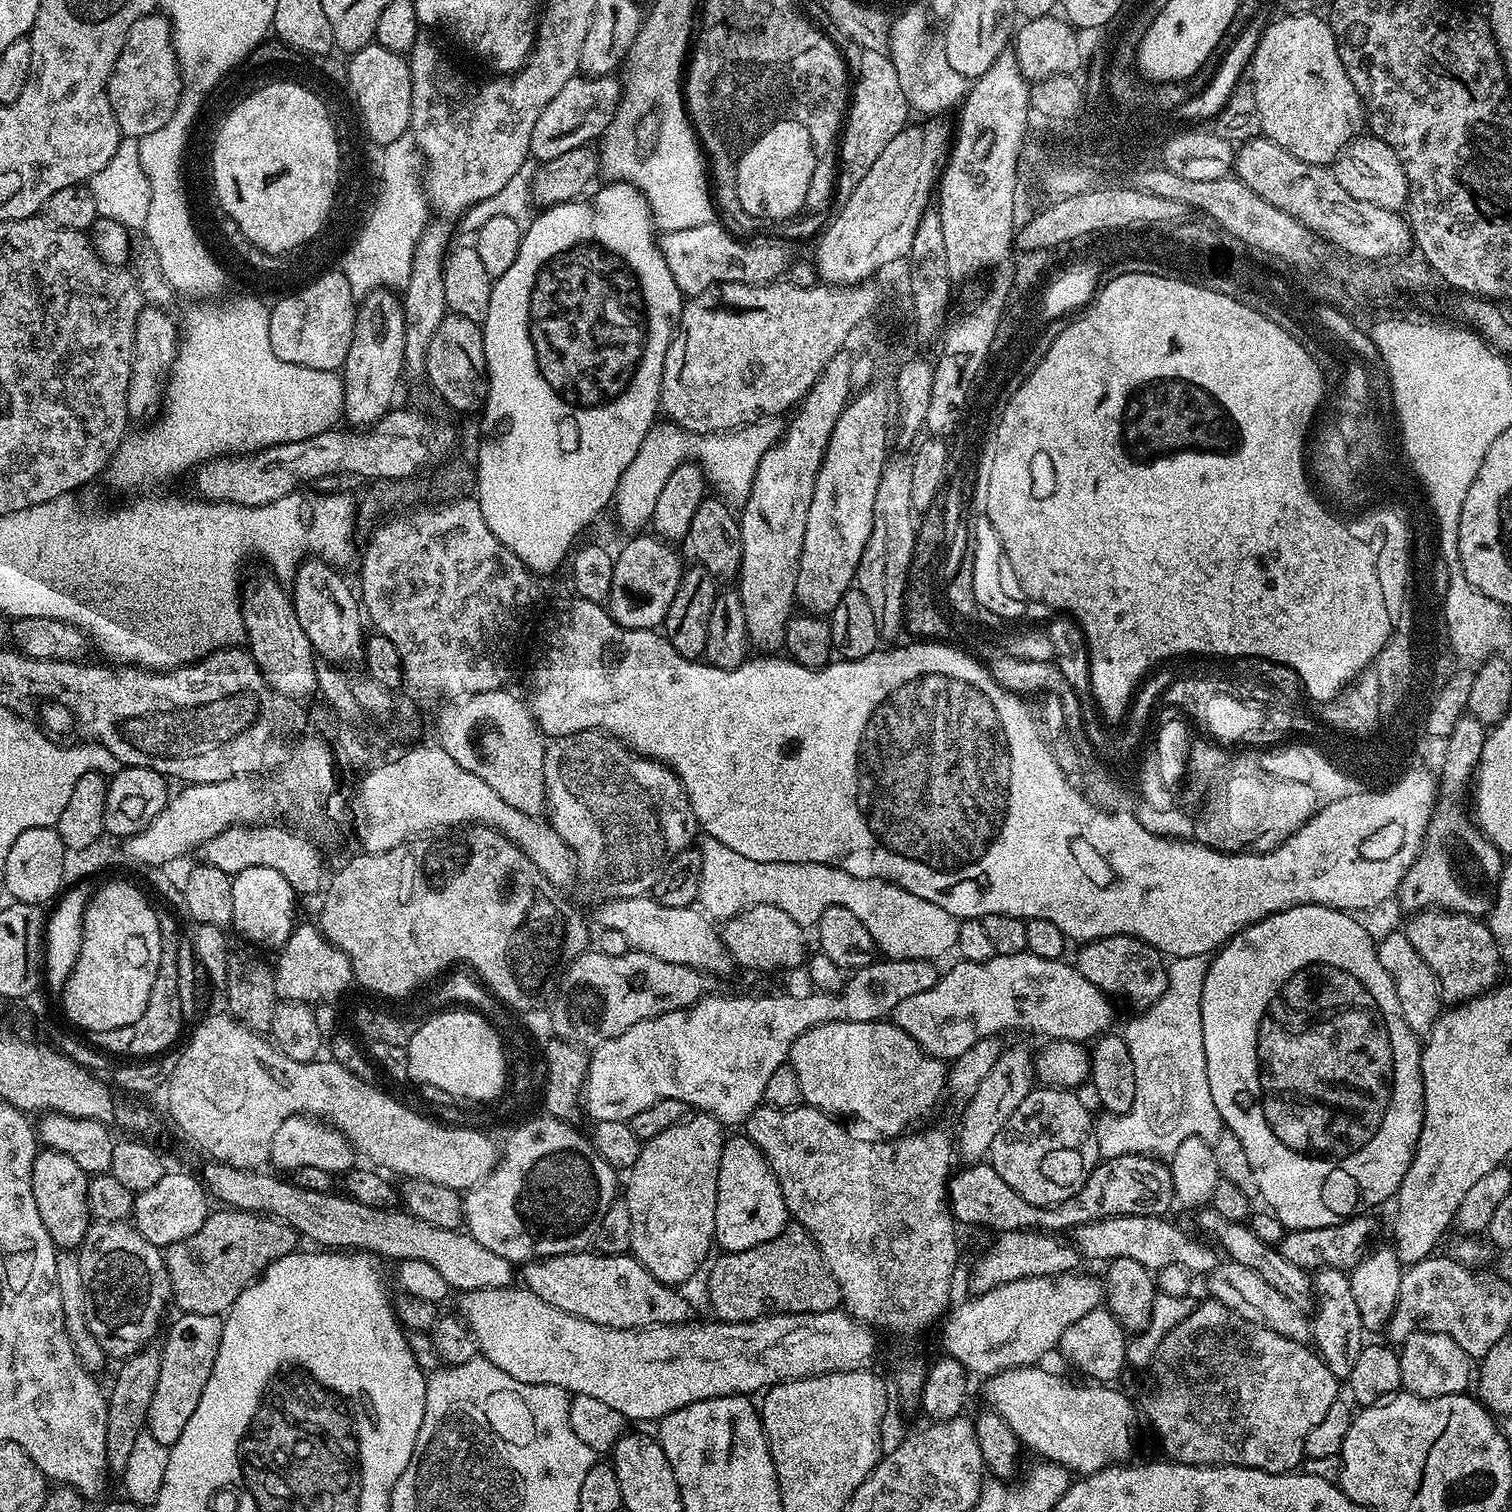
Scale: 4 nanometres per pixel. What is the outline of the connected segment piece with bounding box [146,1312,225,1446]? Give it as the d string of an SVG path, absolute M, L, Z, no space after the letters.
M185 1312L177 1315L177 1320L168 1328L168 1341L160 1348L160 1369L158 1386L154 1386L154 1396L150 1398L146 1430L158 1438L158 1442L171 1446L182 1438L190 1414L198 1410L202 1390L210 1382L214 1362L218 1358L218 1346L222 1342L225 1317L214 1314L194 1314Z

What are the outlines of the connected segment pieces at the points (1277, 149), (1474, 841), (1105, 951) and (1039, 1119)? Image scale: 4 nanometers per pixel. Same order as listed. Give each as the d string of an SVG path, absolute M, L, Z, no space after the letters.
M1267 138L1245 140L1234 152L1234 175L1236 179L1246 182L1258 198L1266 198L1270 206L1278 206L1290 218L1306 225L1311 232L1318 233L1328 241L1333 249L1341 248L1352 256L1357 256L1360 262L1388 262L1393 258L1404 258L1408 251L1413 251L1414 241L1412 229L1400 212L1391 212L1382 206L1374 206L1374 202L1362 202L1362 198L1350 198L1350 193L1344 189L1335 171L1322 164L1302 162L1302 158L1294 158L1282 146Z
M1458 803L1456 807L1440 812L1435 824L1431 824L1428 841L1420 847L1418 858L1400 883L1398 901L1405 908L1405 913L1439 908L1484 918L1492 911L1496 883L1500 880L1500 871L1506 860L1480 831L1473 817L1464 812L1465 809Z
M1103 936L1083 945L1080 957L1074 960L1080 973L1094 982L1109 997L1125 996L1136 1010L1149 1008L1166 990L1168 969L1160 949L1150 946L1137 936Z
M1040 1086L1033 1090L1029 1096L1010 1114L1010 1118L998 1130L992 1143L990 1163L992 1169L1026 1198L1034 1206L1047 1208L1049 1204L1057 1204L1082 1190L1082 1182L1090 1178L1090 1174L1100 1163L1102 1157L1096 1141L1093 1113L1088 1113L1088 1108L1076 1097L1077 1093L1055 1086Z

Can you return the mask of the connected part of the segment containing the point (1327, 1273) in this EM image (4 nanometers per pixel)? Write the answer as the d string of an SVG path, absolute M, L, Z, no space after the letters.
M1322 1268L1314 1276L1314 1309L1316 1308L1316 1316L1314 1312L1310 1320L1312 1326L1311 1343L1318 1355L1323 1358L1324 1363L1327 1364L1328 1369L1338 1378L1348 1378L1350 1376L1353 1361L1358 1358L1366 1345L1362 1314L1358 1314L1358 1302L1354 1302L1354 1290L1350 1290L1348 1277L1349 1273L1343 1268Z

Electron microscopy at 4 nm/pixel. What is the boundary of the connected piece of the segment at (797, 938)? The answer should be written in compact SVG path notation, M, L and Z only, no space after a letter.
M755 904L723 921L718 935L739 967L741 964L752 972L776 972L779 968L796 968L805 963L804 932L805 929L796 924L786 910L778 910L778 906Z

